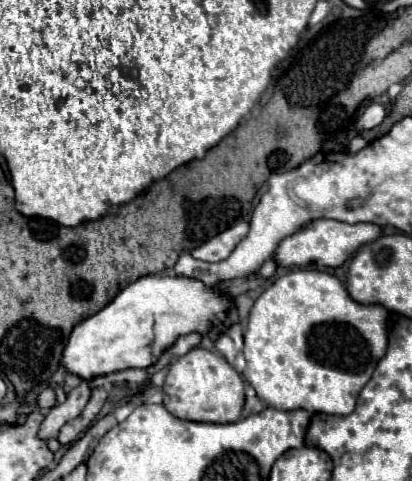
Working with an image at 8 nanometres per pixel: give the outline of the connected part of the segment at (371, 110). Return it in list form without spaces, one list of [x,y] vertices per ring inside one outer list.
[[[371,103],[367,105],[367,109],[361,113],[361,117],[357,119],[355,125],[359,125],[359,131],[367,131],[367,129],[373,129],[377,127],[385,117],[385,109],[381,103]]]

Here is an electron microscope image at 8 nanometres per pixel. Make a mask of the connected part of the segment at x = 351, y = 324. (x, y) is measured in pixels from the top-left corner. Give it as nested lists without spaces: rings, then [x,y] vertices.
[[[297,269],[279,277],[261,293],[249,313],[245,331],[247,367],[245,381],[255,389],[257,397],[273,409],[305,409],[309,413],[349,415],[363,385],[371,379],[377,361],[387,351],[387,315],[381,305],[361,305],[349,297],[343,283],[317,269]]]

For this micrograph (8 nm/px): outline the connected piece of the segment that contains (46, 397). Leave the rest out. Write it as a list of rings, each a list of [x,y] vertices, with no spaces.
[[[47,387],[45,391],[39,393],[39,399],[37,399],[37,405],[39,405],[39,407],[49,409],[49,407],[53,407],[55,403],[57,403],[57,399],[55,399],[55,391],[53,391],[51,387]]]

